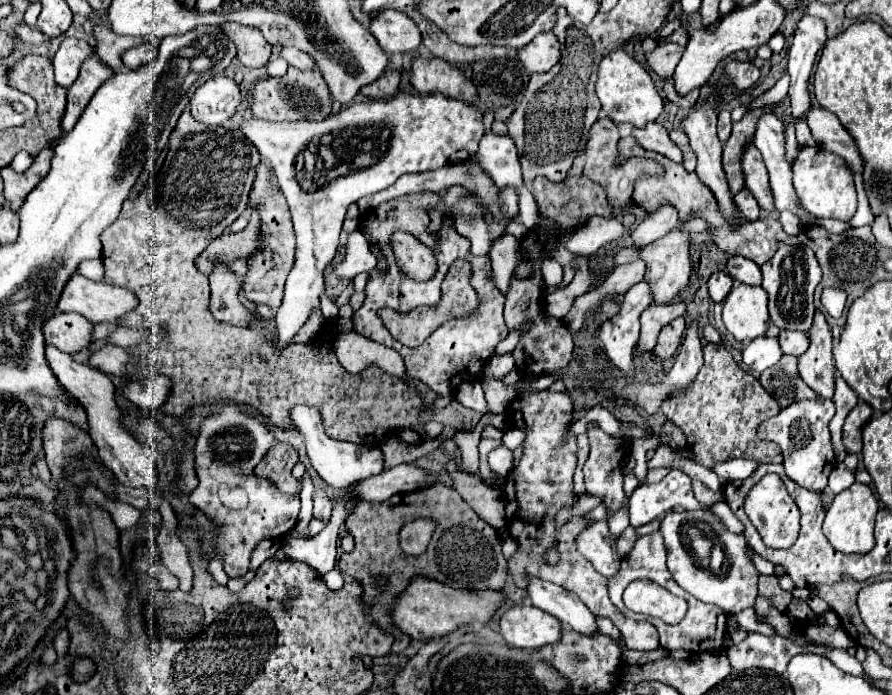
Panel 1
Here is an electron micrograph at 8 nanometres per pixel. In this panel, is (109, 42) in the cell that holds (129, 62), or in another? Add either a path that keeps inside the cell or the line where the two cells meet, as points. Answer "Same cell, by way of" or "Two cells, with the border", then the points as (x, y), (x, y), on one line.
Two cells, with the border (124, 68), (124, 63), (122, 62), (121, 55), (128, 48), (133, 48), (135, 45), (141, 45), (149, 41)

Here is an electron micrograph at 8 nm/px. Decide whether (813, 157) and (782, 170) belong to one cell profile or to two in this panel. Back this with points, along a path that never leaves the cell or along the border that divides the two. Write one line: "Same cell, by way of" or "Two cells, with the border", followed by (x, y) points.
Two cells, with the border (793, 161), (793, 185), (795, 191), (799, 196), (802, 206), (807, 210), (807, 213), (809, 213), (809, 215), (813, 217)

